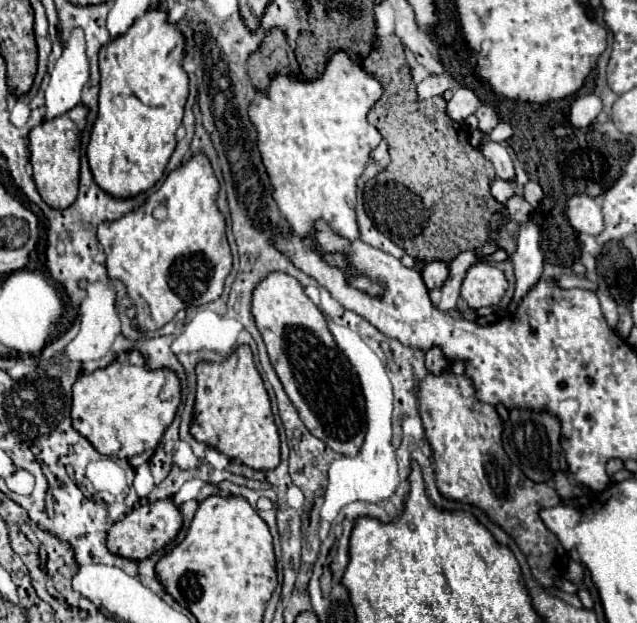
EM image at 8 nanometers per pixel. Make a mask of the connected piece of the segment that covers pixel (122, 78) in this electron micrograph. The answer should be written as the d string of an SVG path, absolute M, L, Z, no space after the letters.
M147 10L123 36L107 42L99 50L99 112L91 130L87 160L97 186L119 200L133 198L149 188L163 176L165 166L175 150L175 130L183 120L183 106L187 100L189 80L181 68L183 36L167 22L167 12Z

